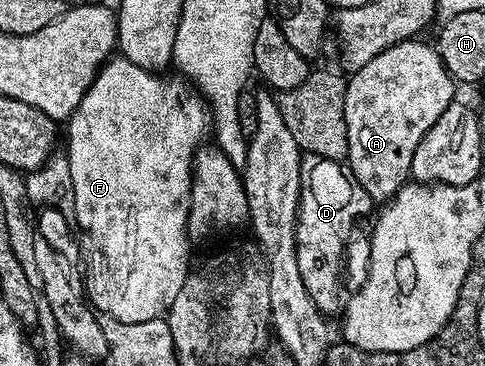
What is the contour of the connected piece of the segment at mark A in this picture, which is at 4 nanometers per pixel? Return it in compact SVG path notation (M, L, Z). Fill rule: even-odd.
M419 38L407 39L388 47L378 57L366 61L362 69L351 72L346 83L346 133L348 134L347 166L355 186L373 201L387 201L397 195L409 182L414 161L414 149L426 137L426 133L442 117L442 113L454 101L452 95L457 84L448 74L440 52L431 42L420 43Z

